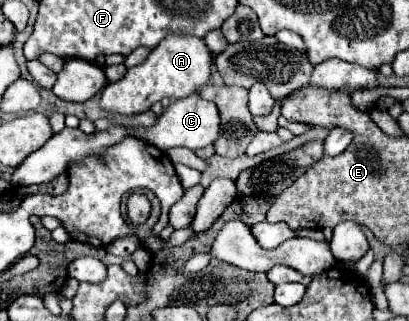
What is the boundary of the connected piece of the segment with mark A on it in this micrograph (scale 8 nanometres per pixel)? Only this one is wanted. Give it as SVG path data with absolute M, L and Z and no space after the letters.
M171 34L157 48L151 50L151 54L143 64L129 68L121 80L109 82L101 94L99 106L105 112L131 116L131 114L147 112L155 102L163 98L185 98L199 86L207 84L211 74L211 64L213 64L213 56L201 38Z

